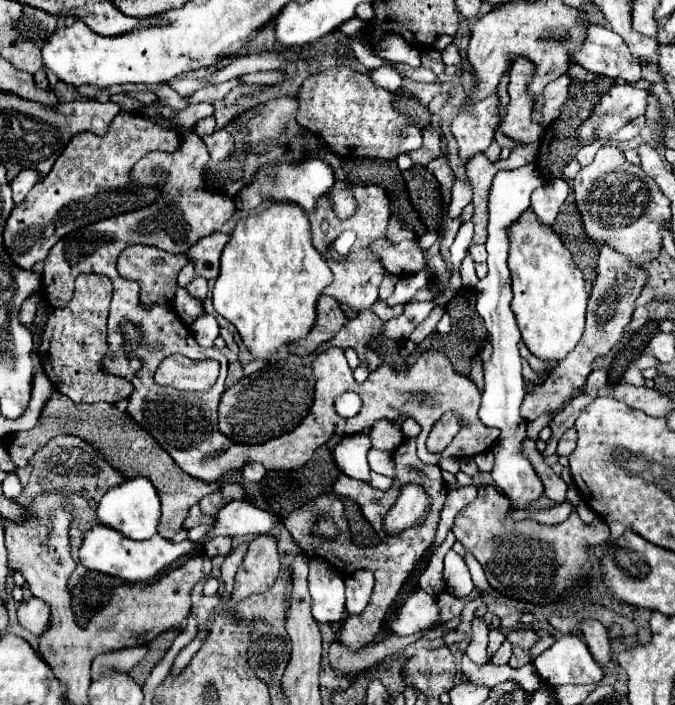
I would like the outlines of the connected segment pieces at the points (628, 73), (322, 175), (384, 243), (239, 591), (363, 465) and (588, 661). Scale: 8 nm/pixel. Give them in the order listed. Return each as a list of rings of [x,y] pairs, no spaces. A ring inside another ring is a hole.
[[[587,24],[585,40],[581,48],[571,54],[571,62],[609,78],[621,78],[629,82],[641,80],[641,66],[631,56],[623,38],[597,24]]]
[[[307,158],[299,164],[289,164],[289,162],[269,164],[267,168],[261,168],[255,174],[255,180],[251,180],[251,184],[247,184],[247,188],[239,190],[235,196],[235,206],[237,206],[237,210],[251,212],[267,202],[291,200],[291,202],[301,204],[309,214],[313,214],[317,210],[319,198],[323,194],[327,194],[333,186],[335,186],[335,172],[331,172],[331,166],[321,158]]]
[[[377,240],[371,244],[375,256],[381,258],[383,266],[391,274],[415,274],[425,268],[425,258],[415,240],[405,242],[391,242],[391,240]]]
[[[259,534],[235,574],[233,600],[241,600],[255,590],[265,590],[263,584],[273,584],[279,576],[279,556],[277,538],[273,534]]]
[[[351,434],[345,436],[333,450],[333,458],[337,468],[363,482],[369,480],[369,464],[367,464],[367,450],[371,448],[371,440],[367,434]]]
[[[563,634],[537,660],[535,668],[543,682],[561,684],[599,684],[603,668],[591,656],[587,644],[575,634]]]

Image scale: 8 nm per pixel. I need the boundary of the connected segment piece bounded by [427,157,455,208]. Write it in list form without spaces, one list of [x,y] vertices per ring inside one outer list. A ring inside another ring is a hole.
[[[437,158],[437,160],[432,160],[427,169],[435,174],[435,178],[437,178],[437,182],[439,182],[439,186],[441,186],[441,200],[443,200],[443,206],[447,208],[449,206],[449,200],[451,200],[451,186],[453,186],[453,170],[451,170],[451,166],[447,164],[447,160],[445,158]]]

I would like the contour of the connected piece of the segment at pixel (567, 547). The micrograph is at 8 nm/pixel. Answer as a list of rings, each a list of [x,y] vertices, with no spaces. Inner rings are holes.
[[[481,486],[477,498],[455,516],[453,534],[479,560],[489,584],[501,594],[513,598],[547,602],[567,594],[575,580],[585,578],[591,572],[585,546],[609,540],[609,528],[603,524],[603,520],[585,524],[577,510],[573,510],[565,522],[555,526],[543,526],[535,520],[509,522],[505,518],[507,510],[509,500],[503,496],[503,492],[499,492],[495,486]]]

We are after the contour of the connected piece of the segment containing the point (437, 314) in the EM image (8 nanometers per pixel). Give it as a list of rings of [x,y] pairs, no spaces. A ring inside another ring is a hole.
[[[435,306],[433,308],[433,312],[413,330],[413,334],[411,334],[411,340],[415,342],[415,344],[419,344],[419,342],[423,342],[431,332],[435,332],[435,326],[437,326],[437,322],[441,320],[441,316],[445,314],[445,308],[443,306]]]

